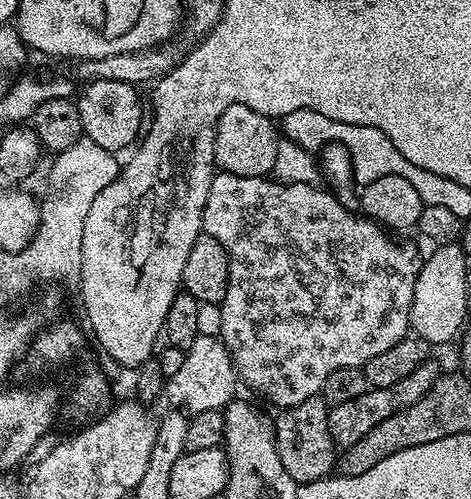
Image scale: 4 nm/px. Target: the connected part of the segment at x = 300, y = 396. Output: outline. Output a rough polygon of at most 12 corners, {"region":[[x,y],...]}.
{"region":[[214,174],[219,338],[291,409],[410,334],[423,264],[332,190]]}

